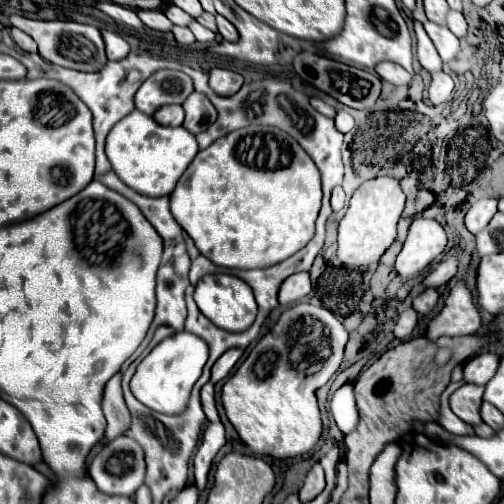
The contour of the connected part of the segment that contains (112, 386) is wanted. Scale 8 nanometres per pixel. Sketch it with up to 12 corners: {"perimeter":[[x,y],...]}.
{"perimeter":[[118,371],[106,383],[102,411],[104,443],[124,435],[132,423]]}

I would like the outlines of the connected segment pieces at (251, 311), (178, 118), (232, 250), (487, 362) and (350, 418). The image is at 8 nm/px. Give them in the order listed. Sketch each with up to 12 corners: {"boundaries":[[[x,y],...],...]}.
{"boundaries":[[[234,275],[196,283],[198,309],[220,329],[256,319],[252,289]],[[166,105],[154,113],[160,125],[178,127],[182,105]],[[278,127],[198,151],[170,211],[212,263],[312,239],[320,171]],[[474,355],[464,365],[466,383],[486,385],[496,373],[498,355]],[[354,383],[340,387],[330,401],[338,429],[348,435],[358,425]]]}

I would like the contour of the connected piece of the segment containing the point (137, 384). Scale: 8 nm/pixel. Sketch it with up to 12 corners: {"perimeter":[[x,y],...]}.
{"perimeter":[[178,331],[142,359],[130,381],[140,403],[182,413],[208,345]]}

